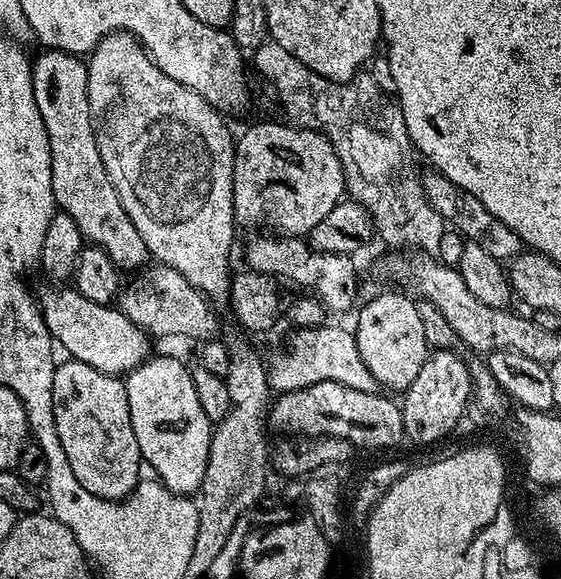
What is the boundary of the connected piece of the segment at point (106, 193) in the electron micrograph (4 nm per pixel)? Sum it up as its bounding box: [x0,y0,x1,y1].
[31,48,150,271]

